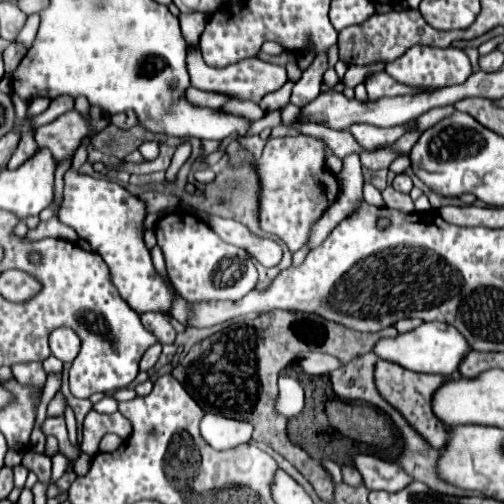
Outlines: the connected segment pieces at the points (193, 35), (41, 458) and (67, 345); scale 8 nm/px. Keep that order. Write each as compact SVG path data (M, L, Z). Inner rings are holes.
M187 13L187 15L179 15L179 23L181 23L181 33L185 37L185 41L189 45L197 45L199 43L199 37L205 29L205 23L207 23L207 15L205 13Z
M28 451L23 457L22 464L29 471L33 471L39 477L39 481L49 485L49 479L51 479L51 458L44 454Z
M59 327L51 333L49 337L49 345L51 345L51 353L61 359L63 363L71 363L77 353L79 353L79 337L75 335L73 329L67 329L67 327Z

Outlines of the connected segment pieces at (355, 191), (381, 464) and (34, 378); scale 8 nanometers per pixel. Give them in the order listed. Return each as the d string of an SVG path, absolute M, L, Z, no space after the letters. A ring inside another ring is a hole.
M351 153L343 159L343 169L337 175L339 183L341 183L341 195L335 201L335 205L313 225L311 235L313 235L313 243L311 247L315 249L317 245L321 245L327 235L331 233L331 229L345 219L347 215L353 213L353 209L357 209L359 201L363 199L363 175L361 175L361 161L357 153Z
M355 455L353 465L363 475L367 489L383 489L383 491L397 491L405 489L411 483L411 477L403 473L395 463L383 461L375 455Z
M23 363L23 365L15 365L15 367L11 367L11 369L13 369L15 379L17 379L21 385L29 385L29 387L35 389L35 393L43 393L47 375L43 373L41 363Z

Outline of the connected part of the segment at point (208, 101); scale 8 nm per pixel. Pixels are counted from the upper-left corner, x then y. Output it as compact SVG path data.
M187 87L187 95L185 99L191 103L191 105L197 105L197 107L211 107L211 109L219 109L221 105L225 105L229 101L229 97L223 97L223 95L217 95L217 93L207 93L207 91L201 91L201 89L195 89L195 87Z

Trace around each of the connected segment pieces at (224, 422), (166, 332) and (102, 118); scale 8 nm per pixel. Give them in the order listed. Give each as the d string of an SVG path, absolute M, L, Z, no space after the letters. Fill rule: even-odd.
M205 415L201 435L213 449L233 449L251 439L253 425L247 421L229 419L223 415Z
M143 313L141 323L151 335L157 337L157 341L161 345L167 345L167 343L175 341L175 329L171 327L171 323L165 315L161 315L161 313Z
M91 105L89 115L83 117L79 111L67 111L57 117L53 123L43 125L35 131L35 141L39 147L49 147L57 161L71 157L79 147L81 139L87 135L95 135L101 127L109 125L109 113L101 107Z

